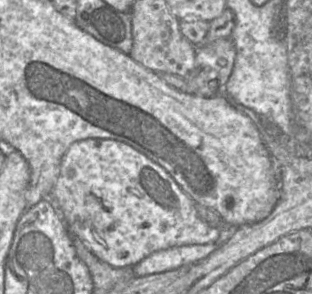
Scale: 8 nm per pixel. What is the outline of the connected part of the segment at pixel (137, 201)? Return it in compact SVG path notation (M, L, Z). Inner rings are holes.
M86 139L71 144L62 158L51 198L60 210L60 216L69 233L78 237L97 258L115 268L131 268L147 256L160 250L182 245L214 243L220 234L220 228L208 225L198 216L194 200L180 188L164 168L131 146L112 139Z

